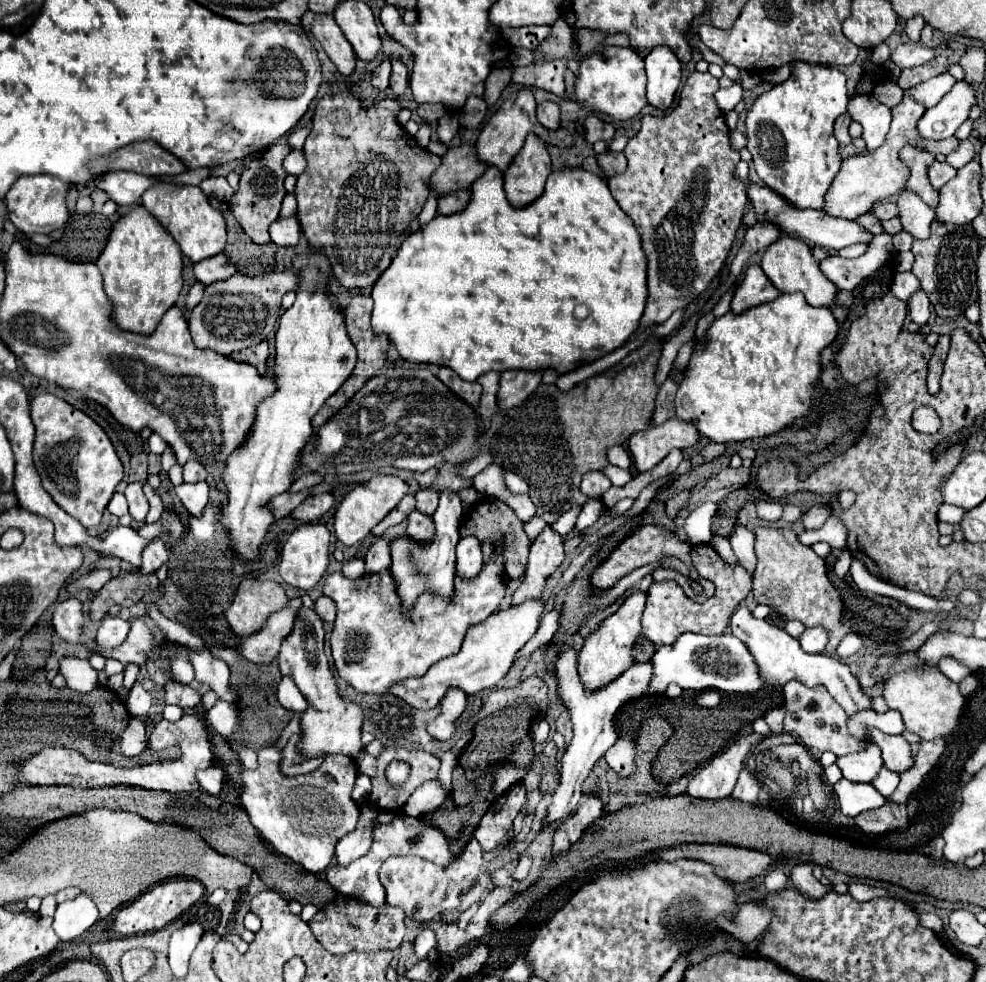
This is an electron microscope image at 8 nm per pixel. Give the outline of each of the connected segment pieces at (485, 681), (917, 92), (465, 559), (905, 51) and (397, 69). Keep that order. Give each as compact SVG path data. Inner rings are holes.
M529 599L527 603L511 605L509 609L491 613L483 623L477 623L475 627L467 629L461 651L457 655L441 659L423 677L397 683L391 693L401 697L415 709L433 709L435 705L439 705L443 693L449 687L461 687L467 695L477 695L485 689L495 687L509 673L515 653L535 635L543 611L545 599Z
M941 73L941 75L935 75L935 77L915 85L915 87L907 89L905 95L929 109L929 107L937 105L939 99L943 99L943 95L947 91L951 91L953 85L955 85L955 77L951 77L949 73Z
M473 537L459 539L455 575L461 577L463 581L471 581L471 579L475 579L475 575L479 575L479 569L483 569L481 543Z
M901 43L893 49L891 63L899 65L899 69L907 69L907 67L923 65L923 63L931 61L933 57L935 57L933 47L925 47L925 45L917 45L917 43Z
M401 59L393 61L393 71L391 71L391 89L395 93L397 99L401 99L405 95L405 87L407 87L407 65Z

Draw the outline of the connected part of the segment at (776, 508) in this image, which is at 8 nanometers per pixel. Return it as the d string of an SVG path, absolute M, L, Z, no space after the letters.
M755 499L755 507L757 507L757 515L761 519L767 519L767 521L775 521L781 517L781 505L777 501L771 501L771 499Z

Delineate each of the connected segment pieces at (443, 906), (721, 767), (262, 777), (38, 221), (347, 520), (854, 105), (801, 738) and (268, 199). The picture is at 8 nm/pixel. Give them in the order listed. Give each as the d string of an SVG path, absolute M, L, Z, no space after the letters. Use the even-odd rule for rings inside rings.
M473 837L465 849L447 865L447 867L435 867L429 861L423 861L419 857L389 857L383 861L379 869L379 879L387 893L387 903L393 907L399 907L409 915L411 919L419 923L431 921L435 915L445 913L449 909L455 909L459 905L459 897L467 893L475 881L477 875L483 869L483 847L479 847L477 839Z
M751 733L741 737L735 745L729 749L717 753L711 761L701 765L695 773L695 777L689 781L687 793L691 797L701 797L701 799L723 799L729 797L739 771L743 769L745 755L761 743L765 737Z
M271 743L271 745L265 745L263 749L259 749L257 755L259 755L257 769L251 771L247 767L241 767L241 771L239 771L239 775L241 775L241 787L239 787L241 807L247 811L251 823L259 829L259 833L279 853L287 855L289 859L293 859L295 863L299 863L301 867L305 867L311 873L321 873L331 863L331 859L335 855L337 841L341 837L345 837L347 833L351 833L359 819L359 807L355 805L355 801L351 797L351 789L353 789L353 783L357 777L355 761L347 755L327 755L323 765L317 771L311 771L307 775L287 777L287 775L283 775L283 771L279 771L279 759L283 759L283 747L279 747L277 743ZM323 773L331 773L335 777L335 781L327 783L323 779Z
M31 175L31 177L17 179L5 197L11 223L23 235L51 233L51 231L59 229L67 221L67 213L69 213L67 205L65 205L67 189L69 189L69 185L61 183L59 179L53 179L51 175Z
M375 475L365 483L355 485L339 503L337 511L335 511L335 533L337 539L343 545L357 545L361 543L371 529L383 521L383 517L395 507L399 505L399 501L409 493L409 485L397 477L397 475Z
M861 94L849 101L849 115L863 125L867 151L875 151L887 137L892 120L891 109L872 94Z
M791 679L791 683L783 687L783 695L789 711L785 717L785 733L791 733L799 745L817 751L833 751L835 755L847 755L867 745L867 741L859 741L847 733L847 713L827 695L825 687L803 687L803 683Z
M281 139L279 143L271 145L265 153L253 157L253 159L245 159L245 167L241 173L241 185L239 185L239 193L233 195L231 203L231 211L235 215L235 219L239 221L239 225L245 229L245 233L251 237L251 241L255 243L269 243L269 225L279 217L279 207L281 207L281 199L285 195L283 189L283 179L285 179L285 171L281 167L281 161L285 159L285 155L289 153L289 145L285 139Z

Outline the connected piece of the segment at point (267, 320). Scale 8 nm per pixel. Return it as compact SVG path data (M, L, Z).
M271 271L257 277L245 277L237 273L227 281L207 285L201 303L189 315L193 343L201 349L213 349L221 355L231 355L261 343L277 325L281 315L281 297L297 287L295 277L297 275L291 271Z

